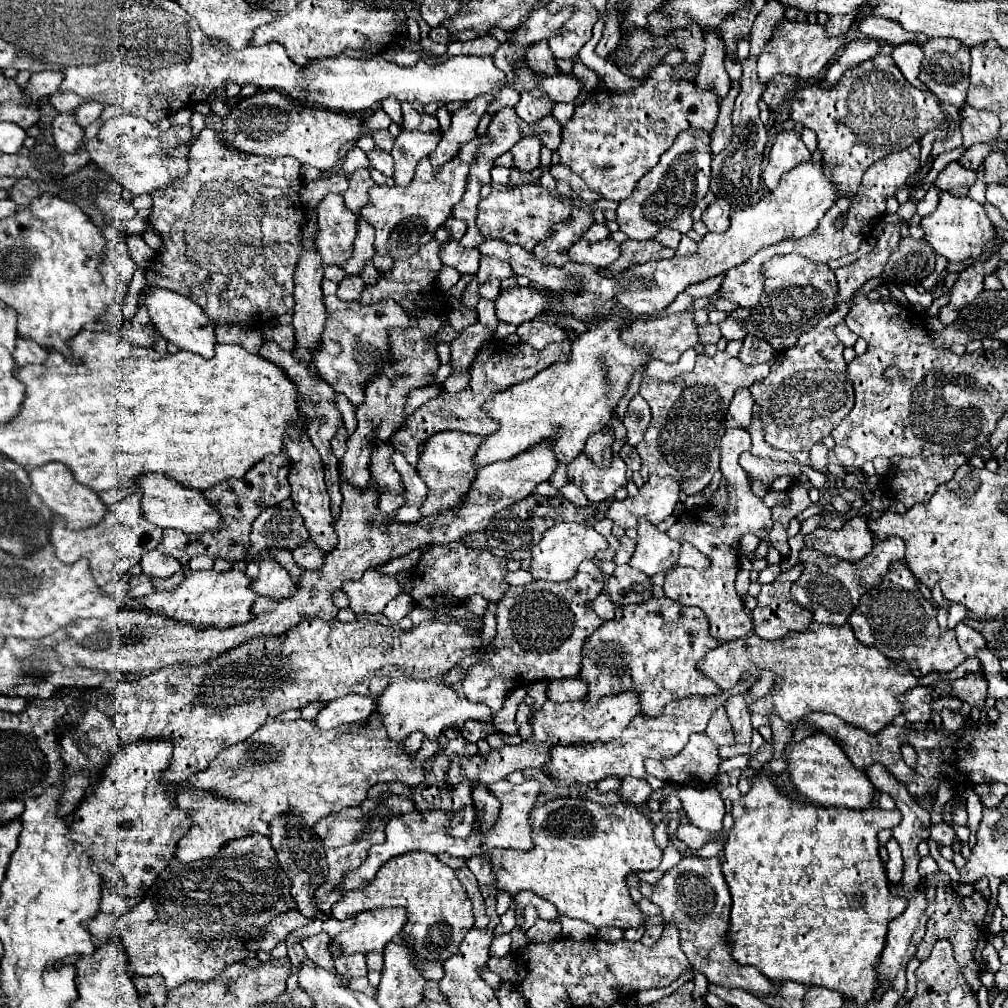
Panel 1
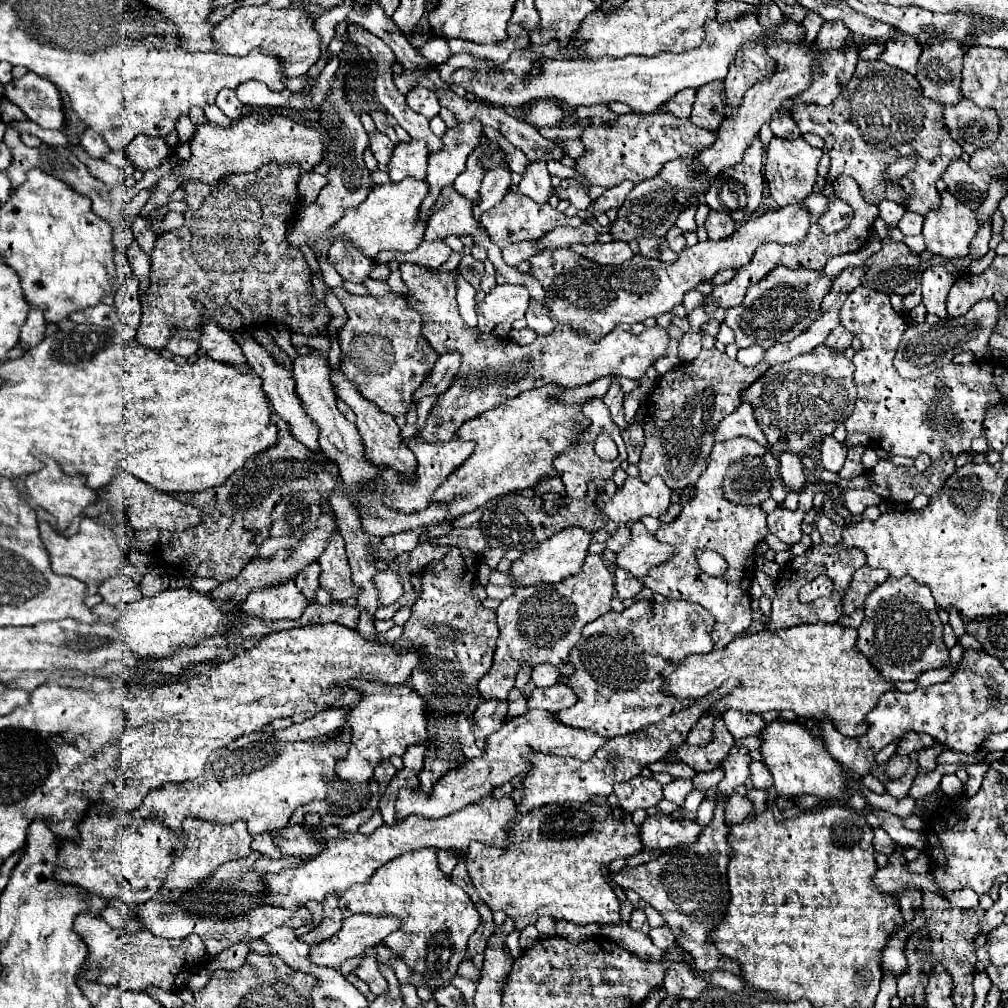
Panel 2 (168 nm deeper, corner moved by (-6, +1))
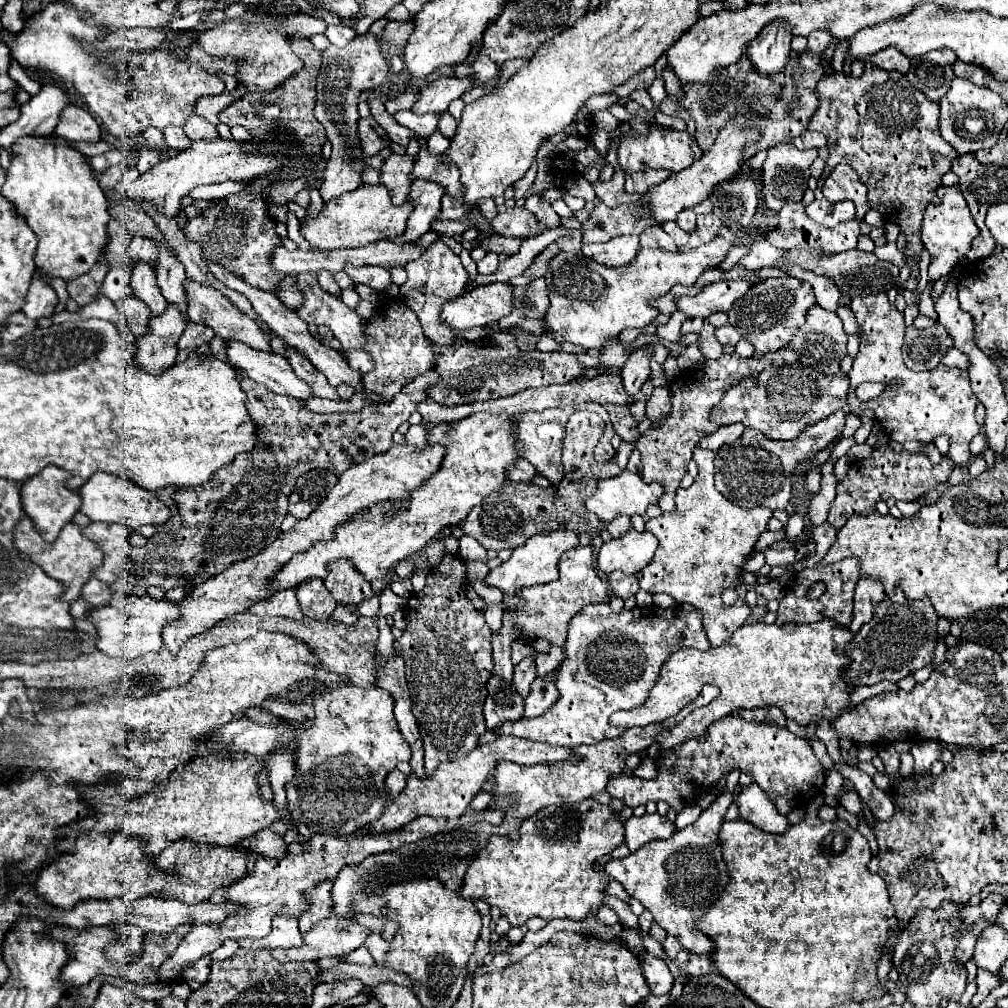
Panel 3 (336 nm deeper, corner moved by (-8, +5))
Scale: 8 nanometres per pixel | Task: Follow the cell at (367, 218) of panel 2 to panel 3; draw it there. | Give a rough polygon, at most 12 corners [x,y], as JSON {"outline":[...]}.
{"outline":[[386,186],[332,198],[300,234],[318,250],[358,248],[404,232],[410,204]]}

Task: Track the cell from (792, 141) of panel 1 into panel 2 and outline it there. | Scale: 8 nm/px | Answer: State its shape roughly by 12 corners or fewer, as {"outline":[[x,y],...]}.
{"outline":[[774,136],[764,174],[778,206],[812,194],[822,150]]}

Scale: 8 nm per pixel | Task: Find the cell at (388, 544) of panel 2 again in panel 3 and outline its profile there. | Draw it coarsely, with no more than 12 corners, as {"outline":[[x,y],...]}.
{"outline":[[510,416],[434,426],[438,472],[294,554],[274,590],[352,562],[368,582],[460,524],[518,458]]}

